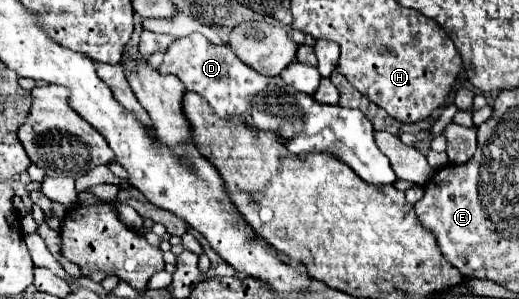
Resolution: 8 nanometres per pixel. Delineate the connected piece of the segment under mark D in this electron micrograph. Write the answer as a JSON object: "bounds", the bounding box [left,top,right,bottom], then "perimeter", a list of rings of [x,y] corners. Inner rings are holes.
{"bounds":[158,33,396,185],"perimeter":[[[200,33],[178,37],[166,51],[164,63],[158,67],[162,73],[174,73],[180,77],[186,89],[206,97],[210,107],[224,119],[240,115],[258,129],[274,129],[286,139],[286,147],[292,153],[330,151],[348,163],[360,179],[372,185],[390,185],[396,181],[396,173],[390,167],[388,157],[378,149],[374,141],[374,127],[370,119],[358,109],[344,109],[340,105],[322,105],[310,95],[294,91],[294,87],[282,83],[282,77],[266,77],[242,63],[230,47],[210,43]]]}

